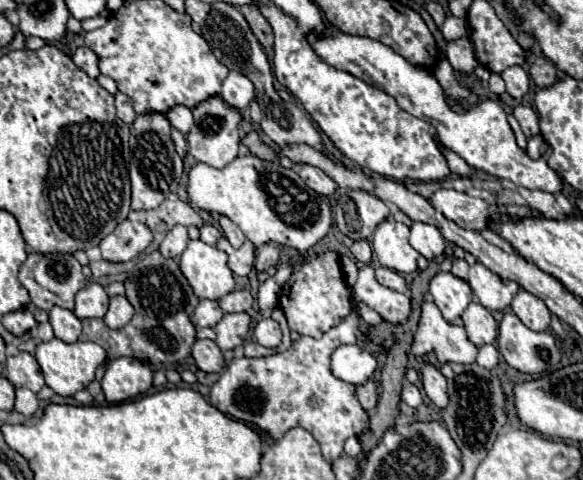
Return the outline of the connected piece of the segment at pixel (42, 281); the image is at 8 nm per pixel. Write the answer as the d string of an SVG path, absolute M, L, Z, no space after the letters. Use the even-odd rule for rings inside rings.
M30 252L26 262L20 266L18 280L28 290L30 302L36 308L42 308L46 312L52 306L62 306L62 308L74 310L74 296L80 288L86 286L82 266L78 264L78 260L72 254L38 254L38 252Z

